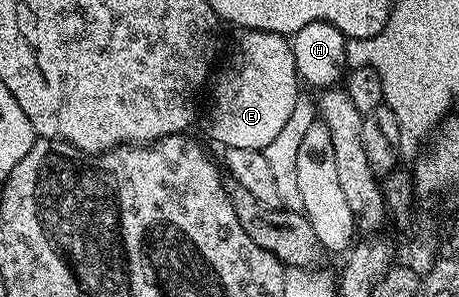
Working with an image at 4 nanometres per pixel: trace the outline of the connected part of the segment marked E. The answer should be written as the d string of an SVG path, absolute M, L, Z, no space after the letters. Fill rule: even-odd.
M247 29L234 45L226 66L213 78L214 90L210 93L210 106L206 109L206 133L222 147L248 147L266 150L276 135L284 128L284 123L292 116L292 109L300 94L300 78L296 71L296 59L292 55L290 41L281 33Z

